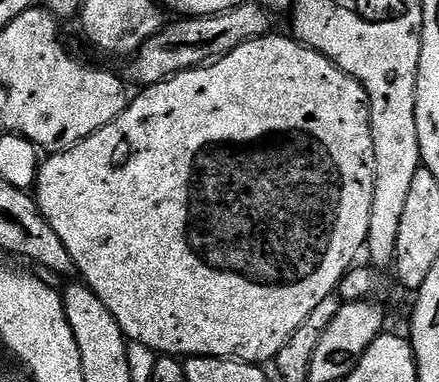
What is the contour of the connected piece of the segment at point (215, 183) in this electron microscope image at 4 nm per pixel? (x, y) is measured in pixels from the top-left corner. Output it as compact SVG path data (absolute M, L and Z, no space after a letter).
M267 35L257 37L240 47L236 51L226 53L216 61L198 66L197 69L189 69L183 73L176 74L168 81L161 81L155 85L147 85L141 90L138 98L131 100L119 117L112 119L108 127L100 127L88 139L76 143L63 153L51 153L38 166L38 179L32 186L33 196L38 202L38 212L44 215L44 219L60 235L64 247L68 247L68 255L72 255L77 276L98 296L100 303L112 311L116 323L120 323L122 332L126 334L131 342L143 345L154 350L158 355L169 355L179 359L192 357L228 357L235 361L249 361L251 363L270 363L274 356L288 343L288 339L312 315L312 311L324 299L335 296L339 283L342 282L344 274L359 260L358 252L361 254L366 248L366 236L368 235L368 223L372 219L372 195L374 194L374 176L376 175L376 151L372 143L372 127L370 126L370 100L364 91L362 84L352 79L340 67L336 67L324 55L312 51L307 45L301 45L299 41L286 37L274 37Z

